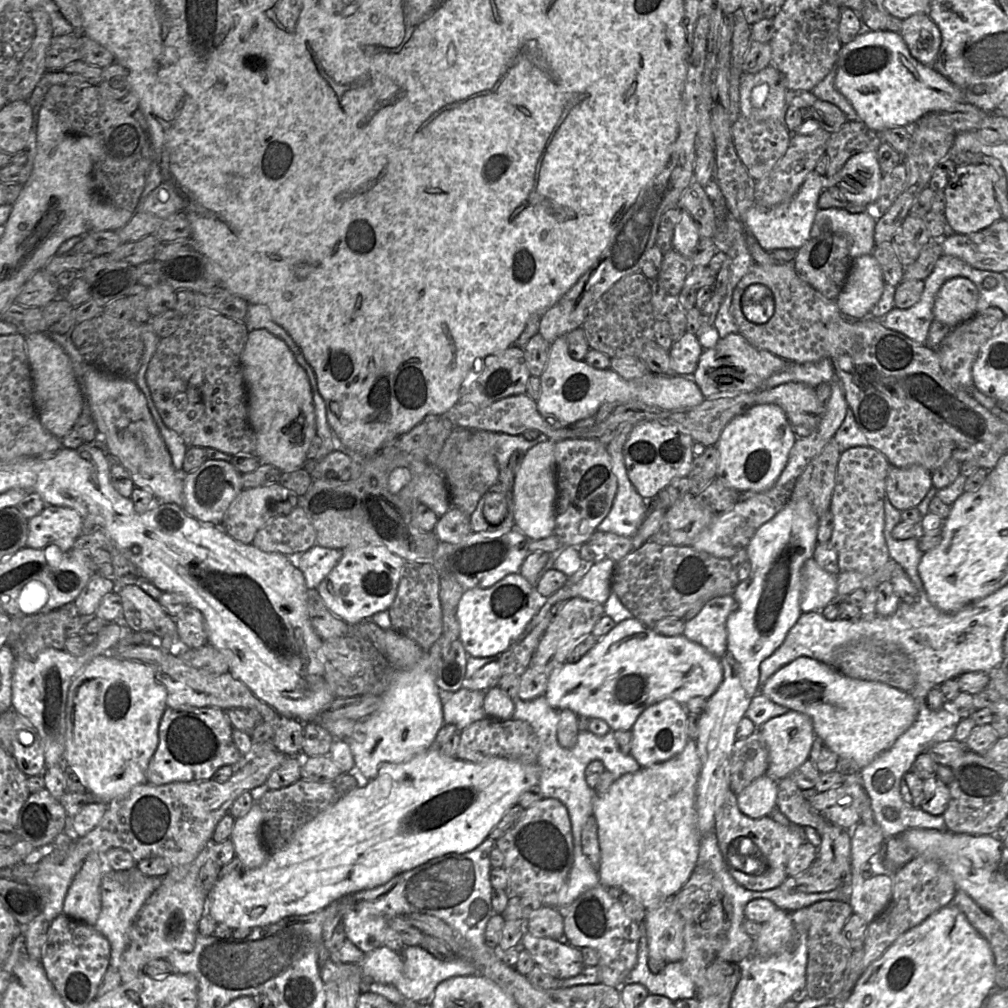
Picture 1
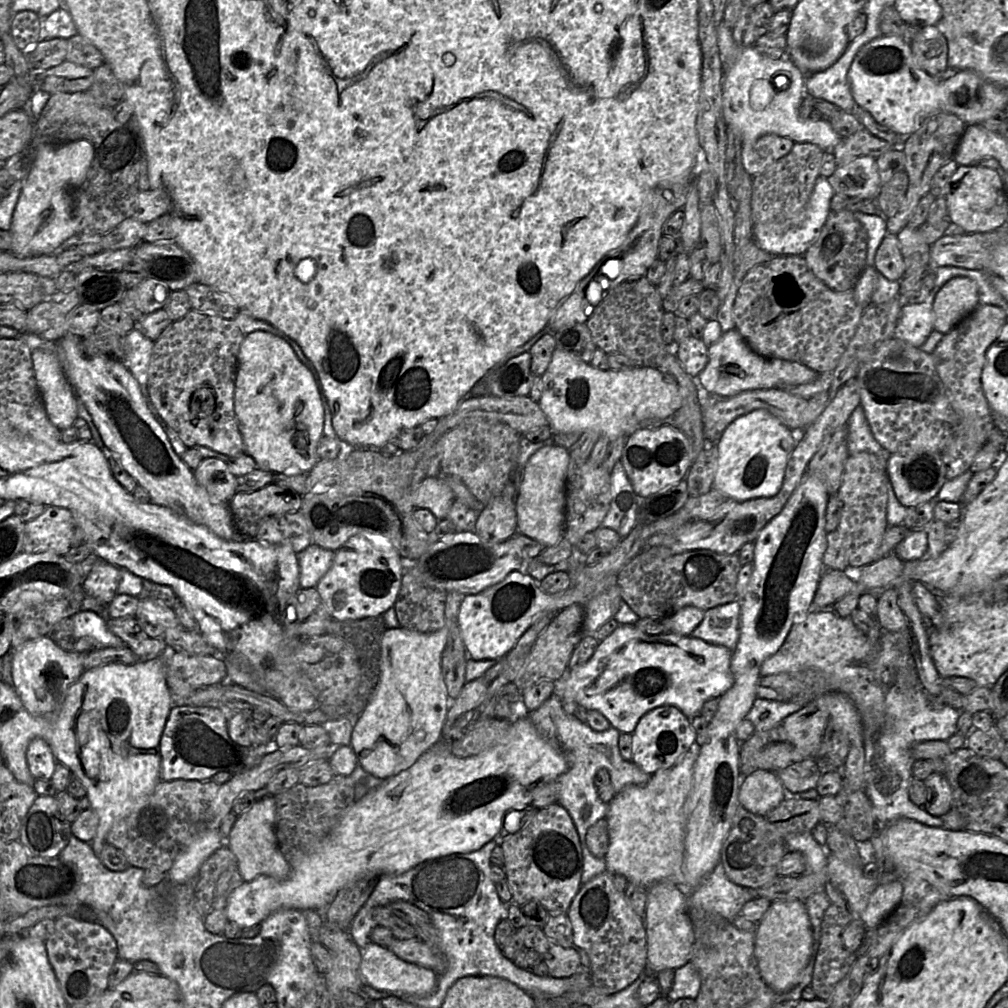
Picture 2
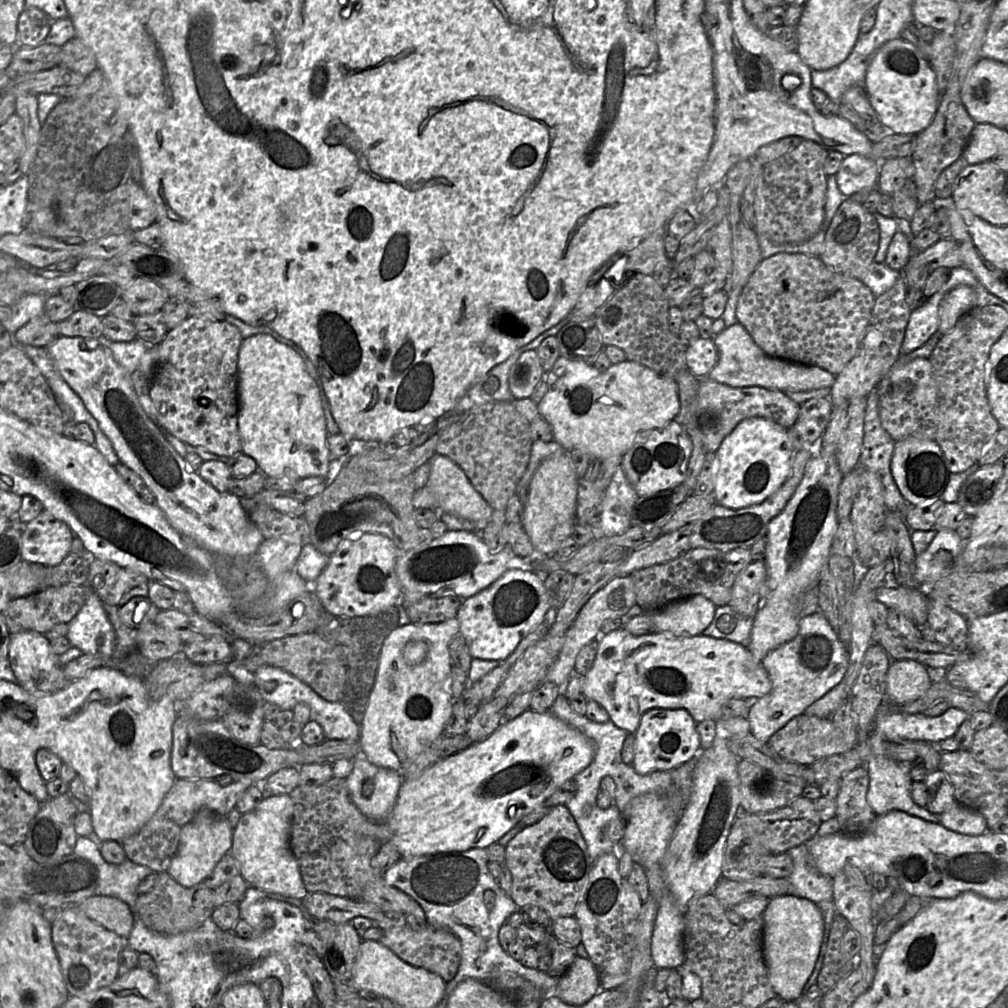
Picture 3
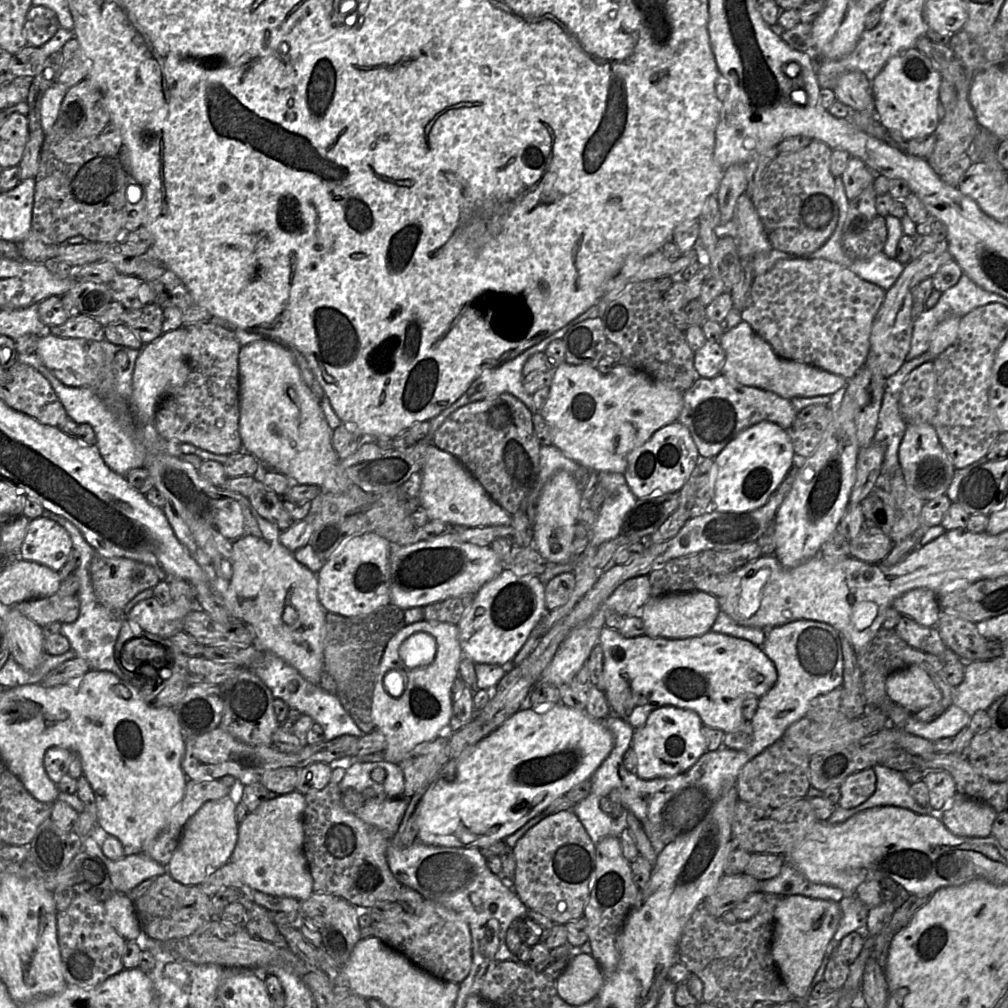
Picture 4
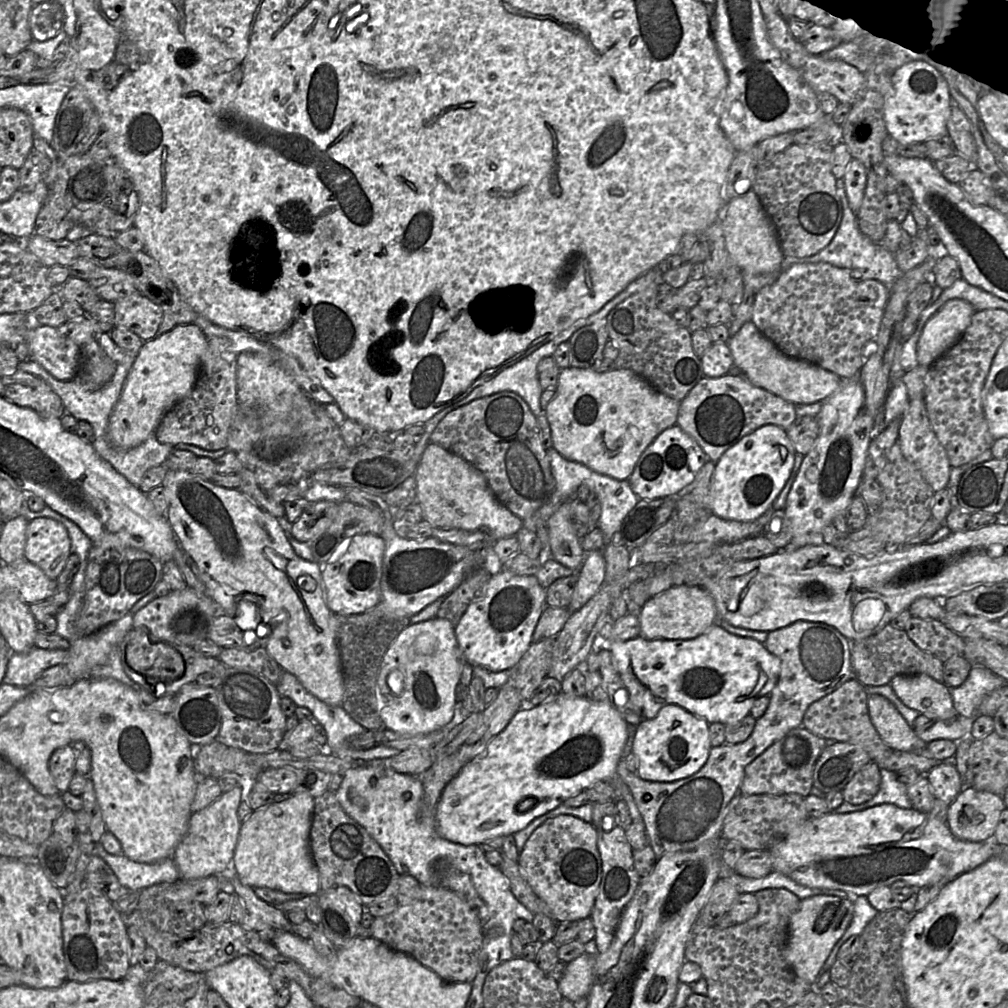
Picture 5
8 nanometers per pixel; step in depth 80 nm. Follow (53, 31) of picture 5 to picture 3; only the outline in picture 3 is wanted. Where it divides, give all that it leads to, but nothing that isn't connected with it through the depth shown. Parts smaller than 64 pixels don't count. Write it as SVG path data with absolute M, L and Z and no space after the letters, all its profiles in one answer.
M25 8L17 22L17 41L19 46L37 46L43 43L49 33L52 20L44 11Z

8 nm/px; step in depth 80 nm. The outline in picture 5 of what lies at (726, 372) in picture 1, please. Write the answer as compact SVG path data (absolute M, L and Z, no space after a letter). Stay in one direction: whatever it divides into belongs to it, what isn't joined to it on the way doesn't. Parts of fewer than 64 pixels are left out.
M752 321L745 322L735 335L730 336L727 344L733 355L733 367L738 367L750 383L766 389L793 404L823 402L832 396L844 382L840 376L817 364L785 355Z

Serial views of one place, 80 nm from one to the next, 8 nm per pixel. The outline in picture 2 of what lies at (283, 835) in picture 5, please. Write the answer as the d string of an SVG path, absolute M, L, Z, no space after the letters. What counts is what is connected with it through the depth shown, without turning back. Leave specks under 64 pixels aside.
M273 795L257 800L248 811L237 817L227 839L227 845L237 858L237 868L244 882L252 881L260 875L284 879L290 874L291 865L279 850L274 822Z

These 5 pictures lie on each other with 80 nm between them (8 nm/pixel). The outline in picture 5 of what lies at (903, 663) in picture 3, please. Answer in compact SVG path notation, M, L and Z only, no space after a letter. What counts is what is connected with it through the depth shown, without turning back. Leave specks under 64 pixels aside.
M927 674L897 675L889 684L904 705L920 714L942 721L958 716L950 688Z

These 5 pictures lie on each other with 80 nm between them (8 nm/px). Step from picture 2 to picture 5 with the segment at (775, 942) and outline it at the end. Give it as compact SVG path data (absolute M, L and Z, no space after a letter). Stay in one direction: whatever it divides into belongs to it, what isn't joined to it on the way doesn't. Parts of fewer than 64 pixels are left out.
M816 895L800 901L798 910L791 917L783 950L784 959L800 979L811 985L815 982L833 946L851 923L853 913L853 902L836 896Z

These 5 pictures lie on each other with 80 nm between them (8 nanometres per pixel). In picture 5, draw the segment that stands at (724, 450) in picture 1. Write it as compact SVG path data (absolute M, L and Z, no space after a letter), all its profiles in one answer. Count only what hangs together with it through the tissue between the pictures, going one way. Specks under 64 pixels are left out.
M767 424L741 438L715 463L711 480L713 514L736 521L753 521L772 507L792 472L795 448L787 431Z

